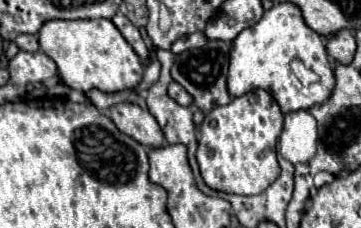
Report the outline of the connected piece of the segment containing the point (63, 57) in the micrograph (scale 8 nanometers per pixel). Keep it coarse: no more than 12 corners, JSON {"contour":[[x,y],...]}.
{"contour":[[50,19],[64,85],[132,89],[144,65],[110,19]]}

